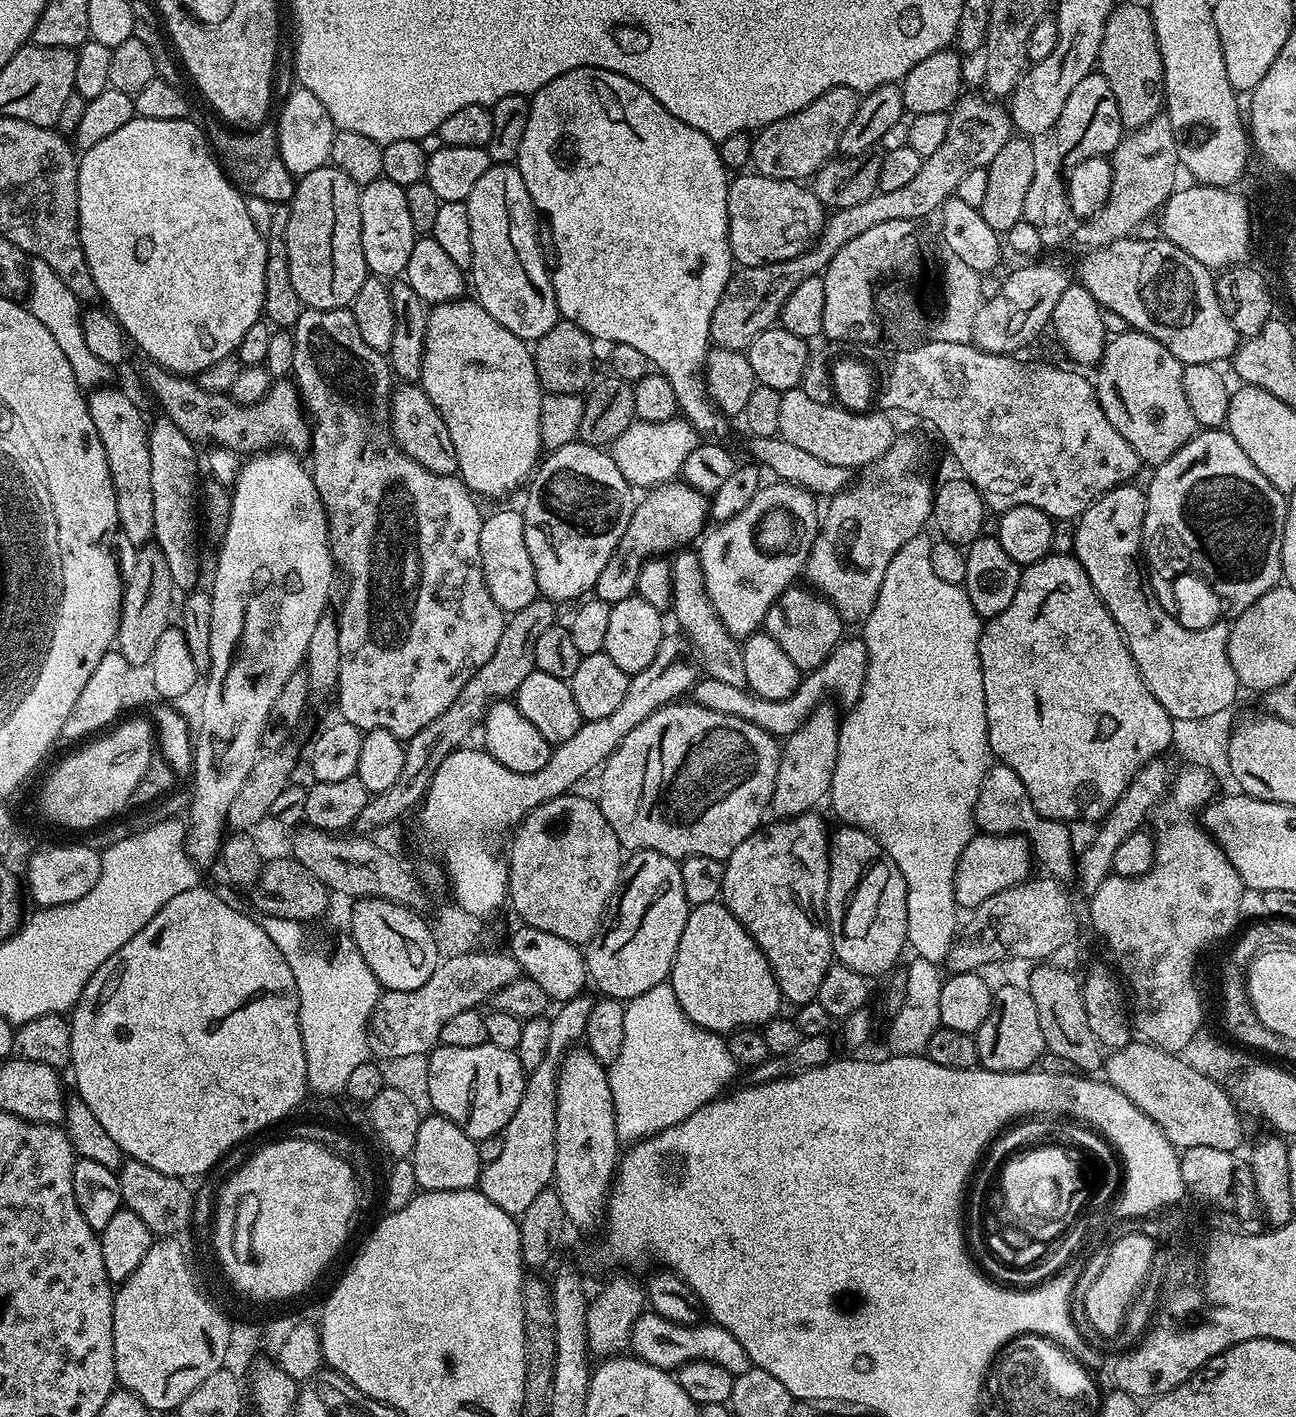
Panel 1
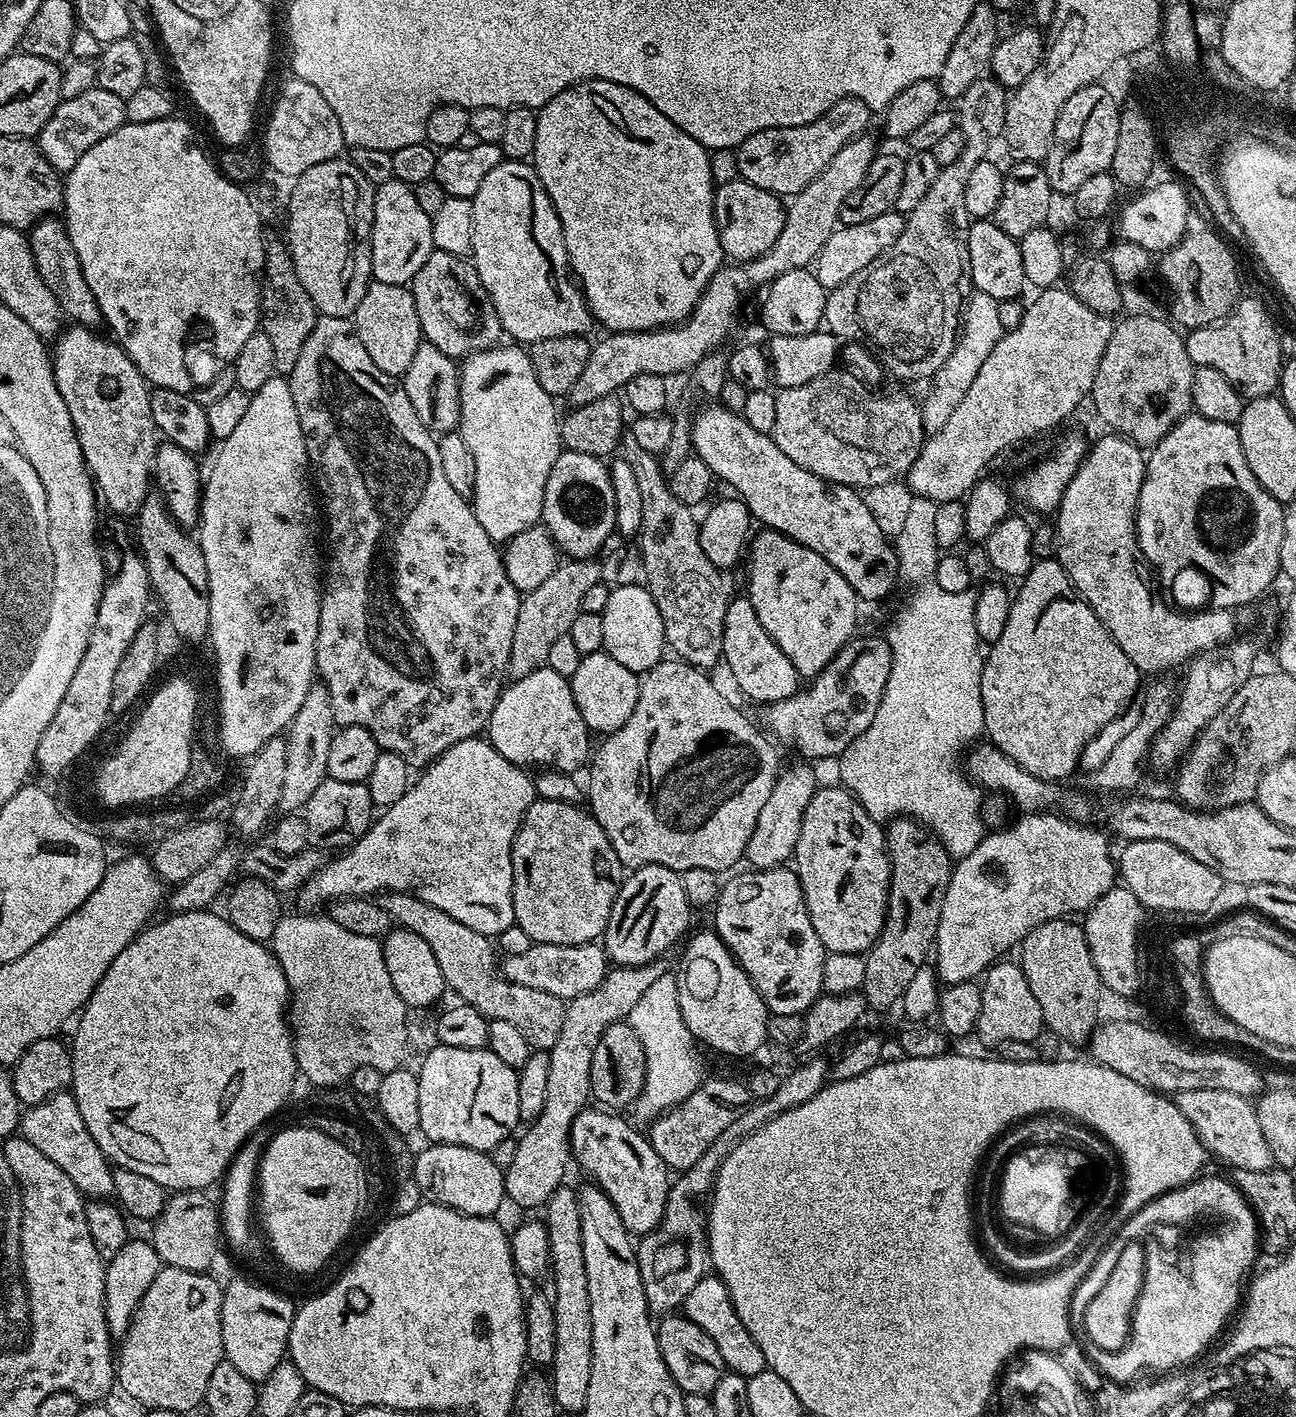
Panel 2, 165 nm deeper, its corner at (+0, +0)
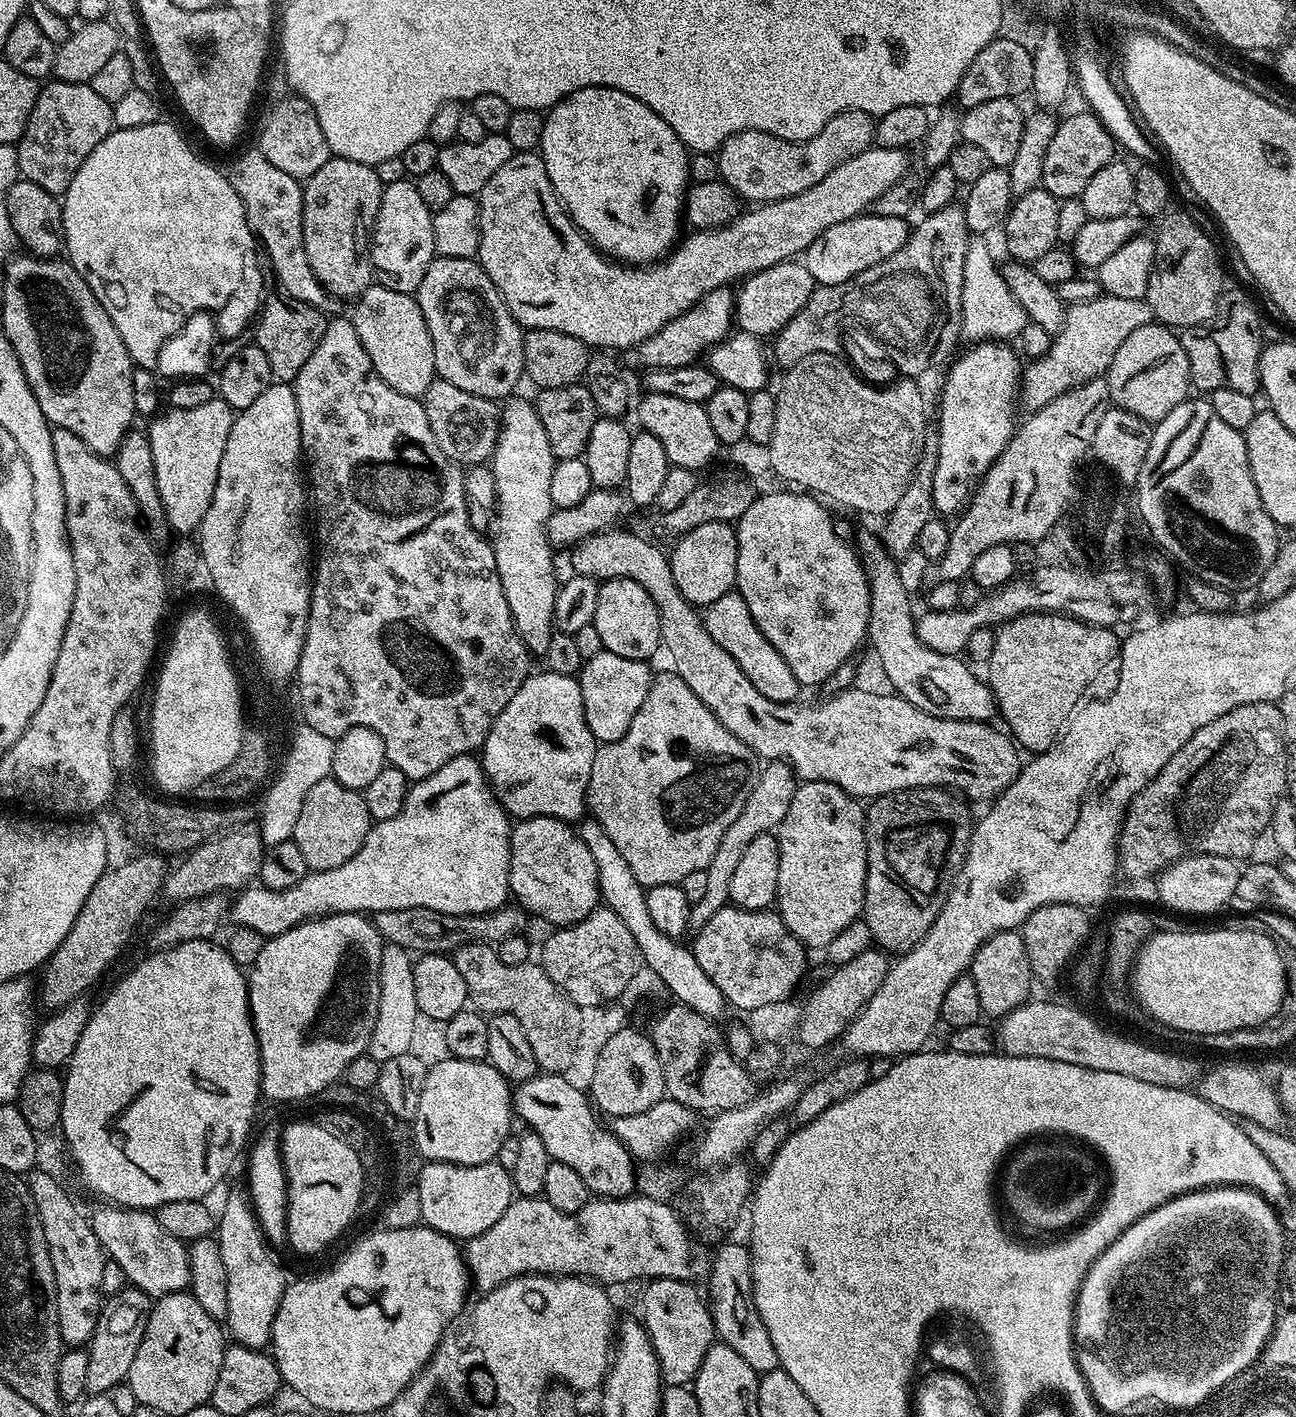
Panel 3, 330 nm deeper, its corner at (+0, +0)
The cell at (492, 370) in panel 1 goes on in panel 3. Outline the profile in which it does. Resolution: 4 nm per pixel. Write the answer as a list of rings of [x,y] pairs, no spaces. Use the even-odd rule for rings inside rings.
[[[509,399],[503,405],[500,437],[490,461],[492,477],[496,479],[496,537],[491,537],[490,543],[516,633],[533,657],[543,658],[554,631],[552,619],[558,587],[556,564],[552,561],[554,549],[548,540],[547,529],[548,519],[554,511],[550,478],[557,459],[550,450],[550,438],[546,438],[546,429],[542,427],[535,407],[529,401],[527,404],[516,399]]]

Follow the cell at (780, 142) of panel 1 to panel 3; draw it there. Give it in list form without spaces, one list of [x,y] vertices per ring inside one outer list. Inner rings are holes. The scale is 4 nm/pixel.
[[[846,110],[842,114],[834,114],[818,134],[809,140],[783,140],[774,138],[774,134],[766,134],[758,130],[739,132],[731,136],[725,144],[720,145],[715,153],[720,171],[720,179],[732,187],[741,201],[769,204],[782,198],[794,198],[794,194],[802,194],[802,190],[810,190],[810,186],[818,186],[830,170],[842,166],[842,162],[854,158],[854,154],[862,154],[862,150],[873,147],[876,138],[876,120],[862,110]]]

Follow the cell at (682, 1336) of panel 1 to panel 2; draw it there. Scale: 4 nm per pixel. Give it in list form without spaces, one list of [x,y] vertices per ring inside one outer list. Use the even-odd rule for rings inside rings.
[[[705,1274],[700,1279],[698,1286],[694,1286],[690,1294],[686,1294],[682,1314],[687,1320],[694,1322],[694,1326],[702,1326],[702,1330],[710,1334],[714,1346],[718,1346],[718,1354],[722,1354],[728,1372],[750,1377],[767,1369],[768,1363],[766,1358],[762,1358],[762,1349],[758,1347],[758,1342],[754,1342],[754,1338],[750,1338],[750,1330],[742,1326],[742,1318],[738,1318],[738,1310],[734,1310],[734,1302],[730,1298],[730,1290],[726,1290],[719,1276]]]

